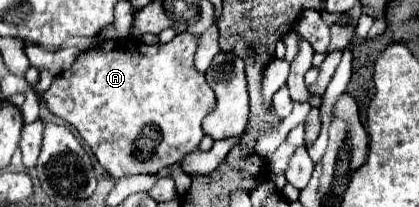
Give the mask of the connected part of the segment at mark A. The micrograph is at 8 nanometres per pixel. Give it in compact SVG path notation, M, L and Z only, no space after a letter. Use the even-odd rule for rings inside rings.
M178 33L164 45L146 45L130 37L106 39L86 53L80 53L70 69L56 75L50 89L42 93L42 101L48 111L78 129L100 165L114 179L138 173L158 173L164 167L180 163L188 153L198 149L204 137L202 119L216 107L216 97L206 83L206 75L194 65L196 49L198 37L190 33Z

